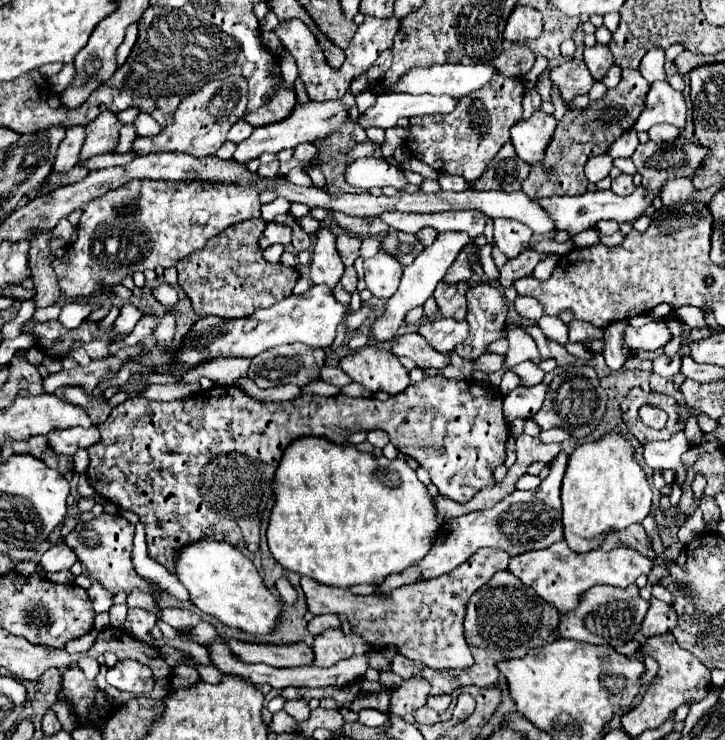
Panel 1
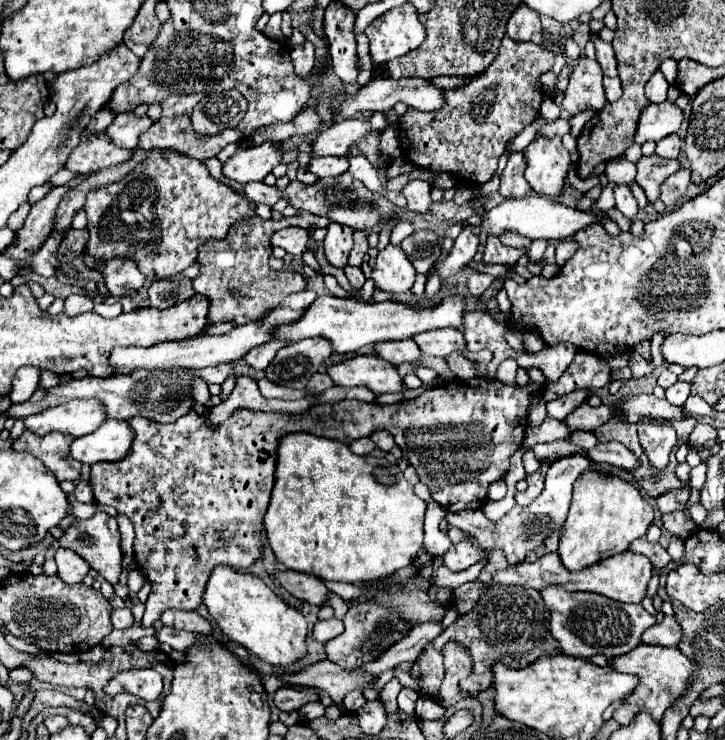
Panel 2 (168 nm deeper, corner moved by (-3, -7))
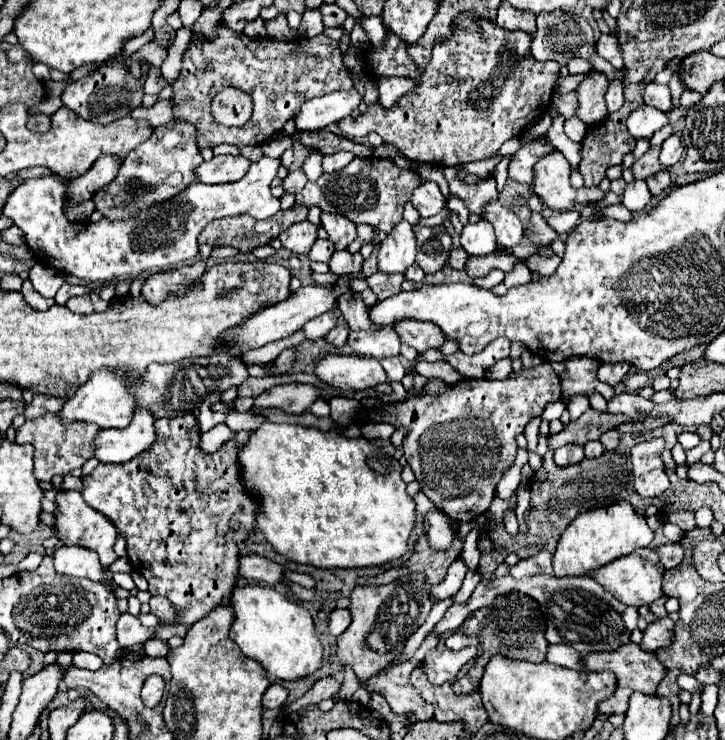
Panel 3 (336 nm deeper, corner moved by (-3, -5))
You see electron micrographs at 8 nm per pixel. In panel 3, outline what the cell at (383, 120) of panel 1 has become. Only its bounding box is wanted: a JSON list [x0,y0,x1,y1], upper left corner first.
[4,156,280,282]

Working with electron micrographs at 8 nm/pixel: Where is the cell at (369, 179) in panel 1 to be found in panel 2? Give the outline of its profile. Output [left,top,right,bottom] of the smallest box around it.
[402,180,430,212]

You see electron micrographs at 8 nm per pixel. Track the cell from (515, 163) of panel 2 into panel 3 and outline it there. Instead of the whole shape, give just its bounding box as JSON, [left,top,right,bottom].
[510,142,556,184]

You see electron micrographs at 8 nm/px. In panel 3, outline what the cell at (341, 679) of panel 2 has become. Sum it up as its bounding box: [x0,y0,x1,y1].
[366,632,440,722]

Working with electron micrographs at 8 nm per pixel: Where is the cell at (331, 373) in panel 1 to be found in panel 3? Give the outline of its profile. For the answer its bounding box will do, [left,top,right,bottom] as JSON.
[254,384,318,414]

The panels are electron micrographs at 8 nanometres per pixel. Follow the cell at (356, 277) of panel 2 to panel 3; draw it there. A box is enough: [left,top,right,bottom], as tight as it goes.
[328,250,362,276]

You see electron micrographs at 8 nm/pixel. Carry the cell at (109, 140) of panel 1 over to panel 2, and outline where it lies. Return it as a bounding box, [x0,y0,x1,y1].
[106,114,152,150]

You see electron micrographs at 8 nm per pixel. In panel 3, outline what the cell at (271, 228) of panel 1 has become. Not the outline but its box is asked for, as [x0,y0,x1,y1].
[278,222,318,254]

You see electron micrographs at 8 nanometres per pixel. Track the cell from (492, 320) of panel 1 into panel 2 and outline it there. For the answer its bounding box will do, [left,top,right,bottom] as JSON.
[468,272,494,296]

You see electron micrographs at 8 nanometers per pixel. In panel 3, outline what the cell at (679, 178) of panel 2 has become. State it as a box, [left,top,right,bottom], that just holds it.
[646,170,672,196]

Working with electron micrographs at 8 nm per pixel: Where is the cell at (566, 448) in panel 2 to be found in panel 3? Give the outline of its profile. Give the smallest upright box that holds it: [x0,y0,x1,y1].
[548,408,630,450]

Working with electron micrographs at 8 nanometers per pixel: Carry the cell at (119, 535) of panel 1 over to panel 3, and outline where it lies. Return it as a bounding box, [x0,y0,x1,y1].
[54,490,118,568]

